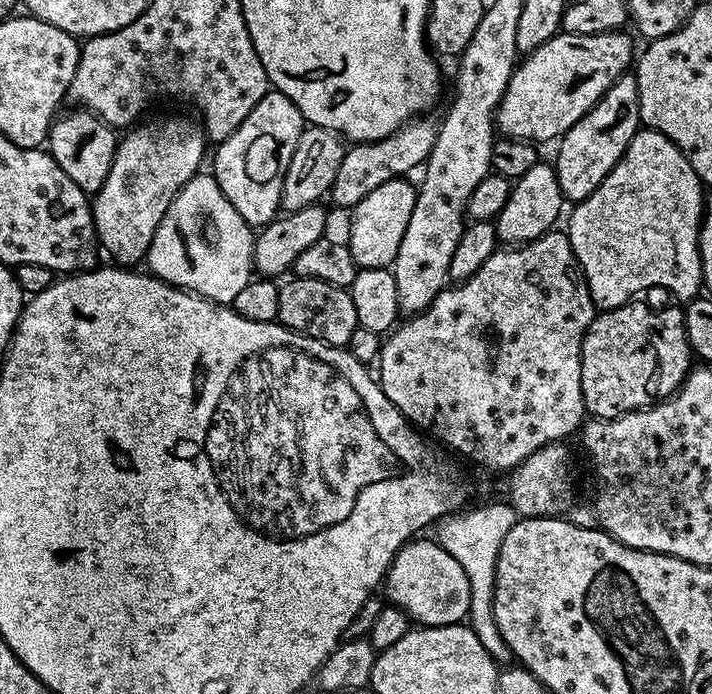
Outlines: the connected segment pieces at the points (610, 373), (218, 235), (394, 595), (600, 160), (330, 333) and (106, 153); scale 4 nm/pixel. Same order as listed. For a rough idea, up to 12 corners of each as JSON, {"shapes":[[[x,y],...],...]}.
{"shapes":[[[684,308],[601,311],[580,347],[589,417],[648,408],[694,357]],[[215,175],[166,210],[146,268],[230,306],[254,276],[254,228]],[[435,539],[396,551],[387,599],[417,625],[459,624],[466,573]],[[635,75],[619,76],[559,137],[565,201],[598,190],[641,127]],[[316,277],[279,285],[276,320],[335,348],[358,327],[351,291]],[[65,111],[46,148],[70,182],[94,194],[118,132],[95,112]]]}

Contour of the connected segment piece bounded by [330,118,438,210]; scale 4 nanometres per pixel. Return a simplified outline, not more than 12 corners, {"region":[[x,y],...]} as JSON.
{"region":[[417,118],[345,151],[330,200],[353,209],[428,159],[437,121]]}

